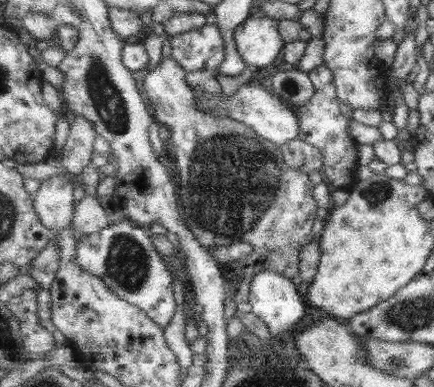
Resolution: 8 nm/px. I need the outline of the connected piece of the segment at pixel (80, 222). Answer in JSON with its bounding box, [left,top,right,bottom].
[71,195,108,235]

